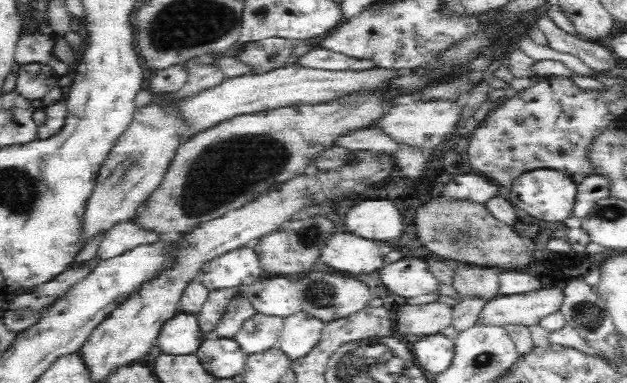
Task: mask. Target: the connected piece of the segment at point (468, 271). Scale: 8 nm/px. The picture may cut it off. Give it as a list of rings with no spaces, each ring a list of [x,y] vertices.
[[[464,263],[457,268],[453,281],[453,287],[460,296],[475,297],[485,302],[500,296],[499,285],[499,270]]]

